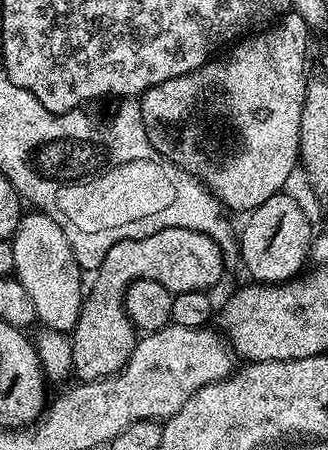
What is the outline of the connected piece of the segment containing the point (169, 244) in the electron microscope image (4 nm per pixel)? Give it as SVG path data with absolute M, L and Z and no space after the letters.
M166 228L162 232L154 232L145 238L131 238L114 244L114 248L110 248L110 252L106 252L106 260L102 260L102 264L91 275L92 287L87 287L76 327L70 331L72 374L75 377L78 376L77 379L80 382L97 382L99 378L108 378L112 374L118 374L130 360L138 341L138 331L128 319L128 313L124 307L124 294L134 280L143 278L158 280L158 284L162 284L162 288L177 294L195 290L211 291L212 285L223 276L224 269L226 269L226 263L220 245L208 234L194 232L190 228Z

